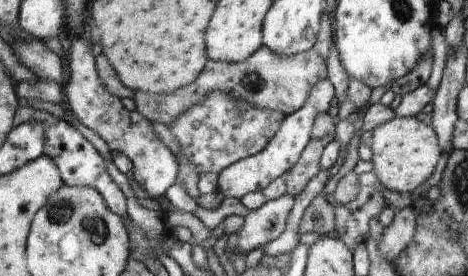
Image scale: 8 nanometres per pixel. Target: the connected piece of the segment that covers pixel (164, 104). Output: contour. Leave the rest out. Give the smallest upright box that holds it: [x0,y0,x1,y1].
[95,46,326,126]

